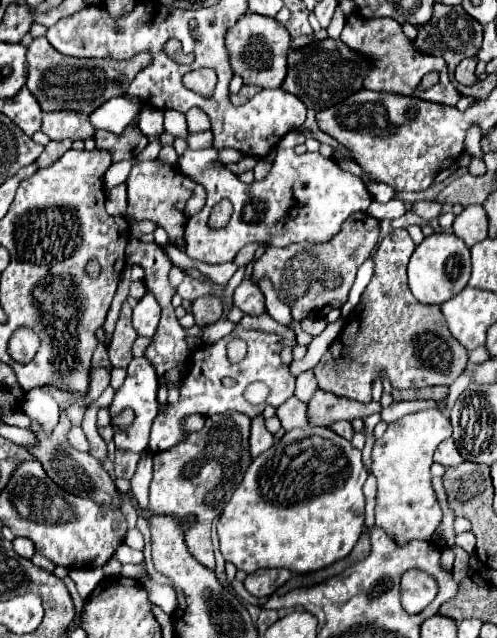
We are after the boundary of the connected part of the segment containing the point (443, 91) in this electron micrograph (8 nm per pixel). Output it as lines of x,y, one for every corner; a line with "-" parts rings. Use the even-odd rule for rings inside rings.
349,16
345,20
345,28
341,32
341,40
361,52
367,54
373,60
373,68
369,72
369,76
365,78
365,88
373,90
373,92
389,92
389,94
401,94
401,96
415,96
427,102
437,102
437,104
447,104
447,106
455,106
461,98
461,94
455,90
455,86
449,82
447,76
447,62
443,62
443,58
439,56
423,56
419,54
407,40
407,36
401,30
401,24
395,22
393,18
375,18
375,20
367,20
367,18
359,18
359,16
-
437,70
441,74
441,80
437,86
419,92
417,86
421,82
421,78
431,72

